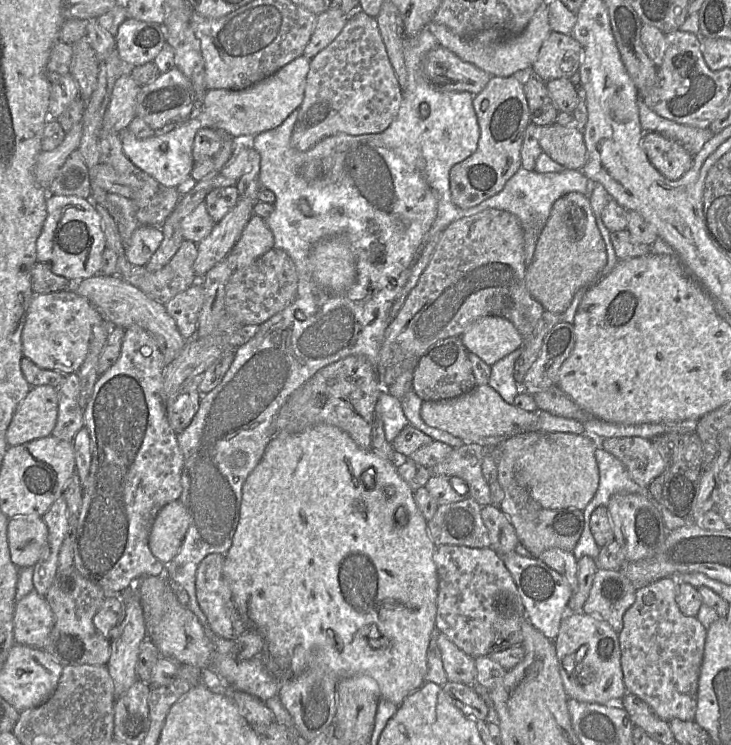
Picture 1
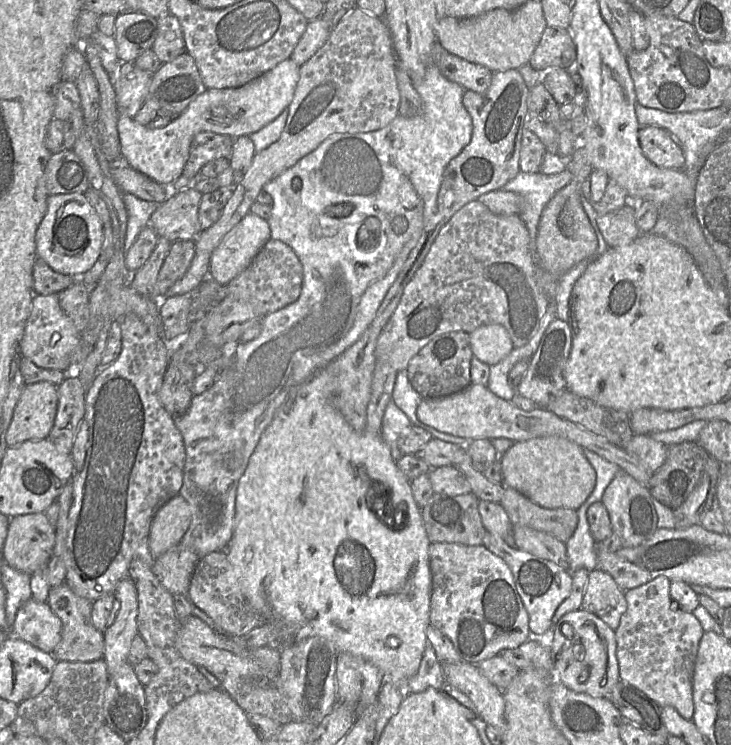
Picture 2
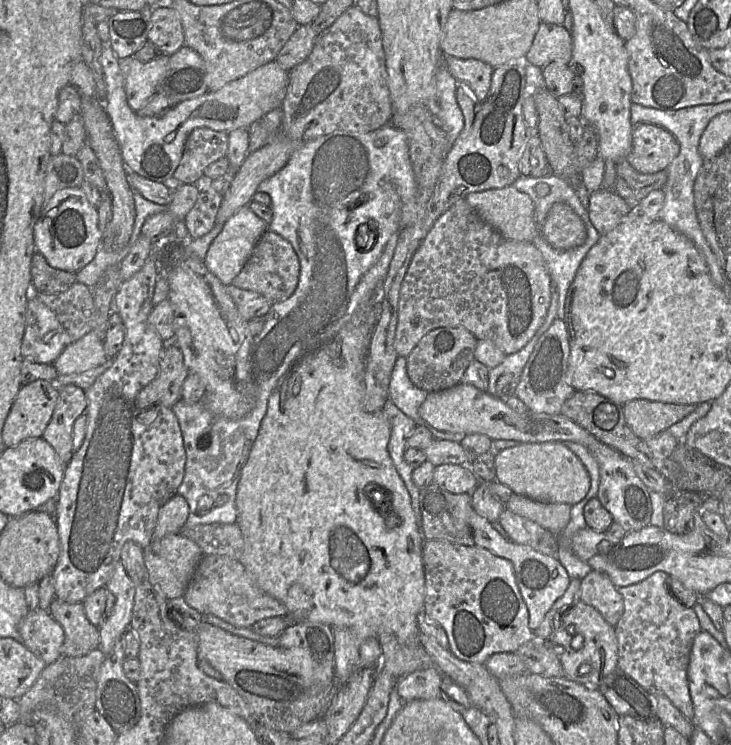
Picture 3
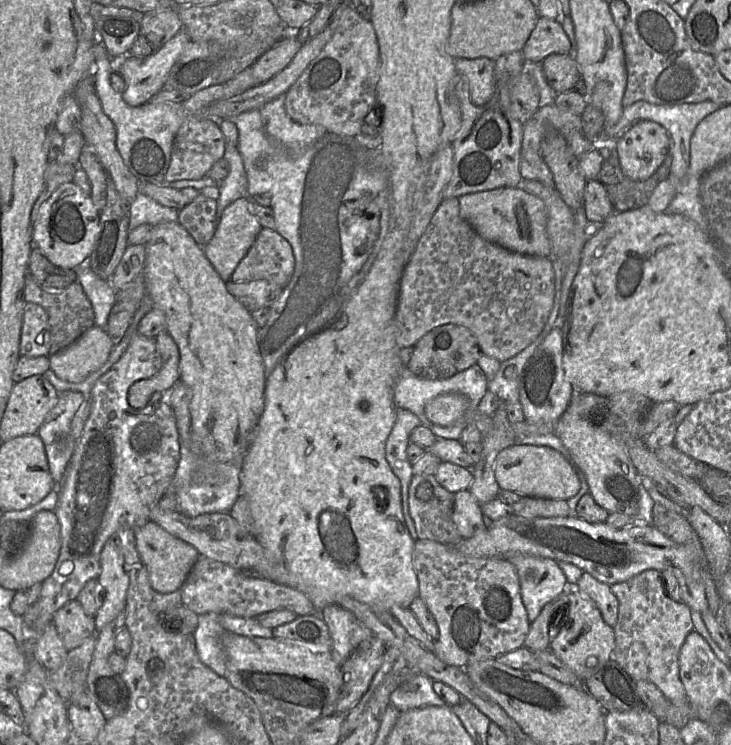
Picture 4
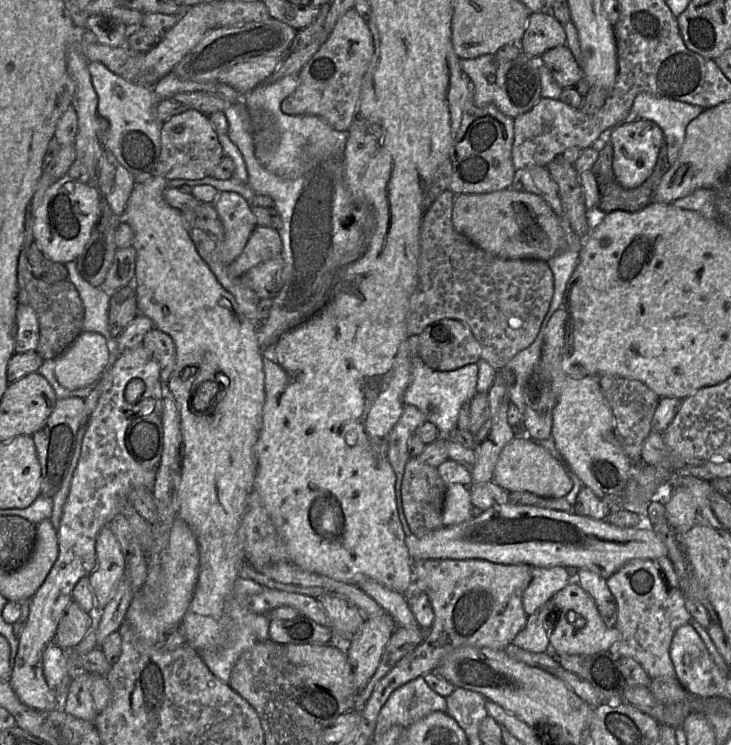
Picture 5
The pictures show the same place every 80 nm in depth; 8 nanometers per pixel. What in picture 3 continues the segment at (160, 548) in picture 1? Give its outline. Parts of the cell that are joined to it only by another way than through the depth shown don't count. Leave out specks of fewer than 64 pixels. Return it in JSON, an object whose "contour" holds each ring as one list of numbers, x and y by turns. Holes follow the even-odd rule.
{"contour":[[174,494,159,509,153,539,180,533,189,516,189,505,180,494]]}

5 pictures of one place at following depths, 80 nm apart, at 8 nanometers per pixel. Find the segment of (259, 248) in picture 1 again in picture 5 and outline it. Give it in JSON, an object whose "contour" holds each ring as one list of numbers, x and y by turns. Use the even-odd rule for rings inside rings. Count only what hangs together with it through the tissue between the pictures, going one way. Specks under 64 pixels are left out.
{"contour":[[219,192,212,203,223,225,224,239,219,260,226,266,242,253,252,231,257,226,251,205,235,192]]}

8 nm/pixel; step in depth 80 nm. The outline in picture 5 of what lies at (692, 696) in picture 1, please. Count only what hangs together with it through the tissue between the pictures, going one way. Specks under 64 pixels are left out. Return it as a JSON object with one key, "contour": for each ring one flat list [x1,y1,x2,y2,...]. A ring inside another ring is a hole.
{"contour":[[649,559,628,561,611,575,606,582,618,605,618,619,615,628,620,633,620,640,615,647,616,653,637,661,651,679,659,677,676,678,669,653,671,641,679,627,693,620,685,607,683,592,679,588,668,587,655,562]]}

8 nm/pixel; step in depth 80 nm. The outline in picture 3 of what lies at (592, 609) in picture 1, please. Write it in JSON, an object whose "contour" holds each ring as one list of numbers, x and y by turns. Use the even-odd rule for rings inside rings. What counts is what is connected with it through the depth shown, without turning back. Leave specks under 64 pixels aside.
{"contour":[[596,570,587,574,581,580,580,596,580,600,595,608,608,624,617,625,623,614,623,597,606,574]]}

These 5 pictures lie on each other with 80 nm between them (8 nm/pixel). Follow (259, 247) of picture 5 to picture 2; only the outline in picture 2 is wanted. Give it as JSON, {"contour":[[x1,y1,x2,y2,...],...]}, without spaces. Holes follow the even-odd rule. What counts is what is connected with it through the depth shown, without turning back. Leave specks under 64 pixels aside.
{"contour":[[271,238,258,252,249,266,226,285,226,294,243,302,250,307,257,316,263,318,295,302,301,293,302,281,303,266,295,251,284,242]]}

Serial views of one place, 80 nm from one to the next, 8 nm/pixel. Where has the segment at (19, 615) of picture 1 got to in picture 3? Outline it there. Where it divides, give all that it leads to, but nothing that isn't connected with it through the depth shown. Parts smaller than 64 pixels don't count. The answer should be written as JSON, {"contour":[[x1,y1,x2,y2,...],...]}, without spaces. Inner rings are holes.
{"contour":[[39,606,29,610,18,625,21,643,47,665,61,657,64,642,62,626]]}

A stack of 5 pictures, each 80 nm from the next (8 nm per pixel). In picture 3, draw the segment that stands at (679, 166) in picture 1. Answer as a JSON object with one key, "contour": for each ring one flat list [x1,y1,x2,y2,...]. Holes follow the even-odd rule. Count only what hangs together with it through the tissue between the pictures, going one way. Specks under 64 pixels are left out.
{"contour":[[649,123,639,124,632,132,632,146,625,160,643,174,667,169,679,154,679,144,666,129]]}

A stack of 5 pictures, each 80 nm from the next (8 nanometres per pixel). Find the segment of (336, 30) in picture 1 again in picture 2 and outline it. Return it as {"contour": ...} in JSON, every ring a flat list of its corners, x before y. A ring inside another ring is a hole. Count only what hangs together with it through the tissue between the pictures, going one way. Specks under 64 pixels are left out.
{"contour":[[321,18,309,21,290,56,290,60,299,66,307,62,325,44,333,27]]}

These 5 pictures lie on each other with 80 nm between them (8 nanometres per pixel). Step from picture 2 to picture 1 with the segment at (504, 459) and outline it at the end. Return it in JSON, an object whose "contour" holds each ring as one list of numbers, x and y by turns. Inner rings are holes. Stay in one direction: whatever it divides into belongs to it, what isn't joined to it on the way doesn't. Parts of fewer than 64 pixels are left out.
{"contour":[[545,433,520,456,514,466,515,478,543,508,583,511,599,487,595,442,583,434]]}

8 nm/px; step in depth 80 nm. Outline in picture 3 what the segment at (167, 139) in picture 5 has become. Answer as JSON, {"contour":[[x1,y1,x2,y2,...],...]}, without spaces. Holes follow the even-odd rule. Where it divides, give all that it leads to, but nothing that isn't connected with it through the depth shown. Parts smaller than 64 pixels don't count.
{"contour":[[196,128,188,136,182,159,173,174,181,183,193,184,210,164,226,157,228,133,210,128]]}

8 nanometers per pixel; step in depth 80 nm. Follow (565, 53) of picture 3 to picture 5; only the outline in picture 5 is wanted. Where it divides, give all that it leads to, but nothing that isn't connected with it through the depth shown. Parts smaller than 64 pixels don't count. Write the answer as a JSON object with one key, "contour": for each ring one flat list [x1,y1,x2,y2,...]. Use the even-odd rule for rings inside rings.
{"contour":[[550,10,531,13,519,45,522,53,537,60,547,50,566,45,565,30]]}

